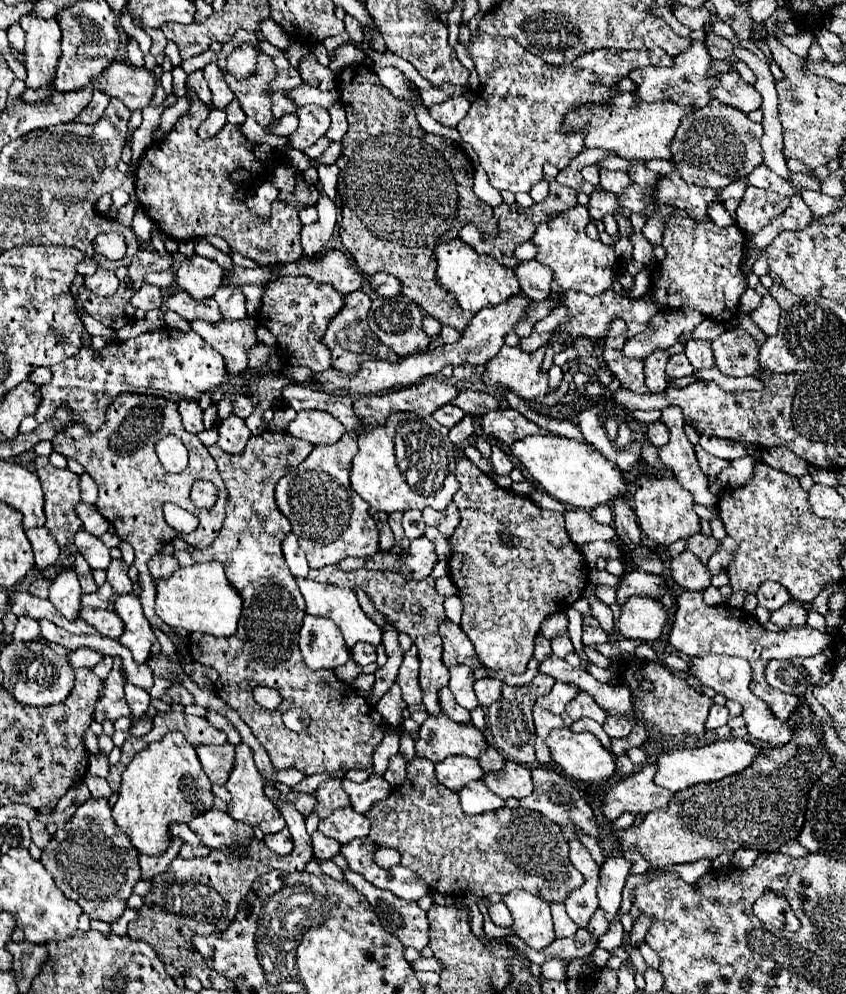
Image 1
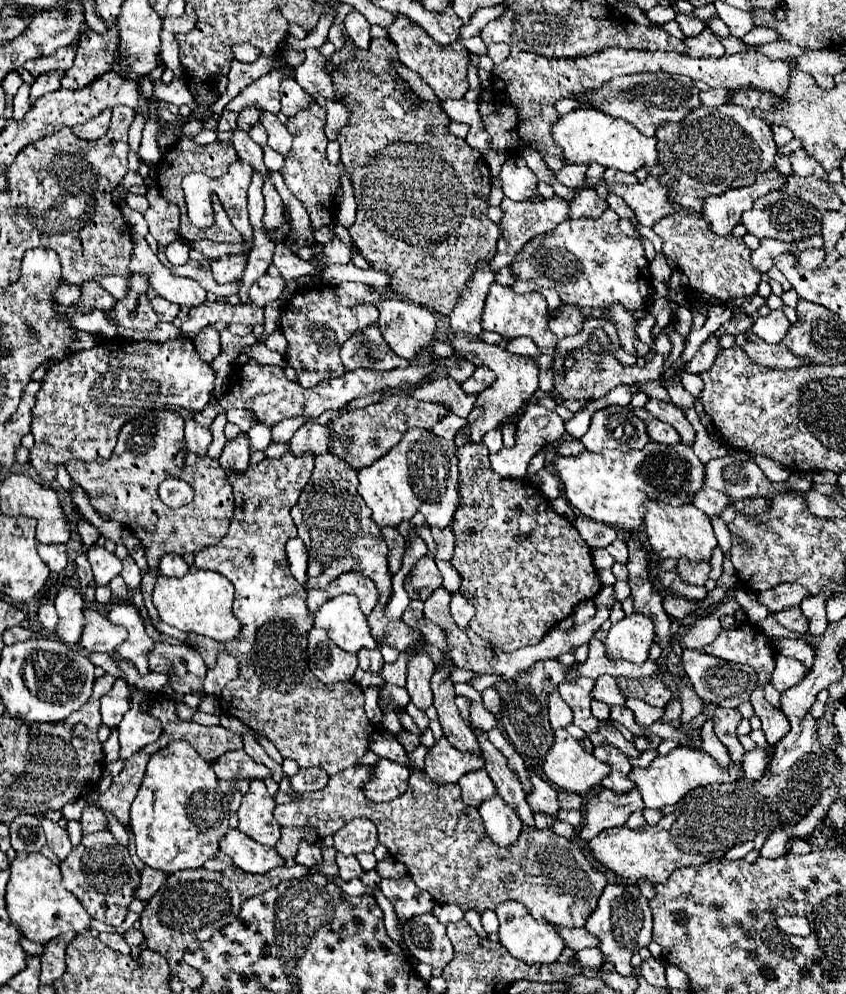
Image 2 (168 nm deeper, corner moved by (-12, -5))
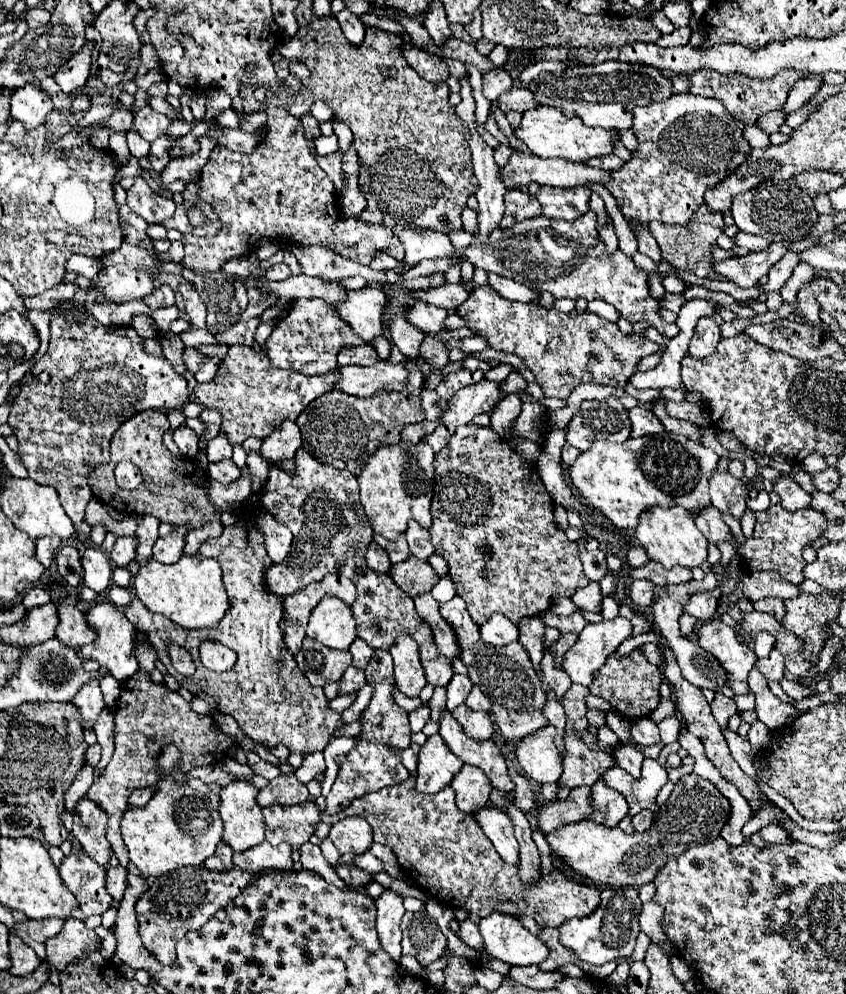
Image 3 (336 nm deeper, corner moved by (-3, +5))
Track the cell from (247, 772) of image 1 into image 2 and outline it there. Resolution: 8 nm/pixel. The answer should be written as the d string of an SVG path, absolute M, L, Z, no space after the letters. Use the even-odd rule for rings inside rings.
M253 779L251 789L243 797L237 811L237 829L261 845L275 847L281 833L277 821L273 819L273 807L275 801L273 797L269 797L265 783L261 779Z

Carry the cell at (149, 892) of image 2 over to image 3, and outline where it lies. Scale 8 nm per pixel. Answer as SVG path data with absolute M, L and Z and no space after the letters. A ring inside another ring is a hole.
M110 867L108 869L108 893L114 897L114 901L120 901L124 897L124 889L126 889L126 877L128 877L128 869L126 867Z

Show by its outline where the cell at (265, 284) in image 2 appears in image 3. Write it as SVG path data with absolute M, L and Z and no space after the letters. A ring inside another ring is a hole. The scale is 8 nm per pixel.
M284 263L274 265L274 267L266 269L266 273L264 273L264 277L266 277L268 281L282 281L282 279L286 279L286 277L290 277L290 275L292 275L292 273L290 273L290 269L288 269Z

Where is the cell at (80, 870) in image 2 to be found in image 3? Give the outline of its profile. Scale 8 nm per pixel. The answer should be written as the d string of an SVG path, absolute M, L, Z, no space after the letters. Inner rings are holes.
M72 851L60 865L64 885L76 895L86 917L102 915L110 909L112 897L106 891L106 867L100 867L88 853Z

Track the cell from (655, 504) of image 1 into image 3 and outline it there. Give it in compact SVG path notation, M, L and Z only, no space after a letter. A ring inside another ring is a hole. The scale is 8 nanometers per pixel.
M652 507L646 509L640 515L640 523L636 527L636 539L646 549L648 557L652 561L662 563L666 569L672 569L674 565L682 567L700 567L706 561L706 545L704 535L694 523L694 515L688 513L688 509L682 507Z

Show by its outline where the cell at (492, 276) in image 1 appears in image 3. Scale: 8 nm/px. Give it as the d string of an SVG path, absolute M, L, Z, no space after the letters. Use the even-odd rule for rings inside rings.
M490 285L472 289L456 313L468 321L470 329L486 337L492 349L502 349L522 357L526 367L536 375L536 381L546 397L568 399L570 391L580 383L624 387L628 377L636 373L638 363L646 355L658 351L658 343L640 335L626 337L620 333L616 323L610 323L594 313L570 317L558 309L550 311L540 303L508 301Z

